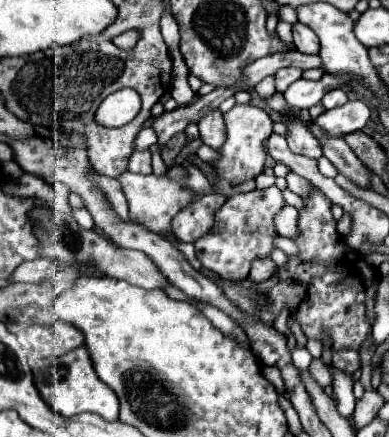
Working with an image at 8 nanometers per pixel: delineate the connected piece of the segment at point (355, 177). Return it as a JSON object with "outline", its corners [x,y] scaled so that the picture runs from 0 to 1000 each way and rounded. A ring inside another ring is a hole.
{"outline":[[[794,281],[794,286],[799,286],[799,300],[815,304],[815,314],[820,314],[820,323],[825,323],[830,355],[866,382],[866,391],[871,391],[882,405],[892,405],[902,419],[913,419],[918,428],[928,428],[928,432],[954,432],[954,391],[918,364],[918,355],[897,341],[897,332],[887,327],[887,318],[882,318],[882,314],[835,318],[835,309],[825,309],[825,295],[820,295],[820,291],[805,291],[805,281]]]}

